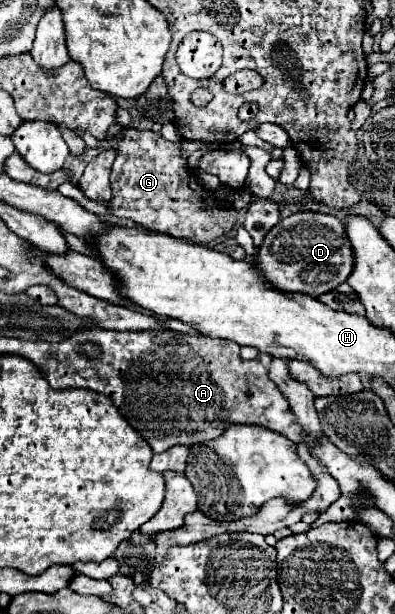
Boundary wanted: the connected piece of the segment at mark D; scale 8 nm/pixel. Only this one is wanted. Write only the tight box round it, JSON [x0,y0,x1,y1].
[252,211,354,297]

